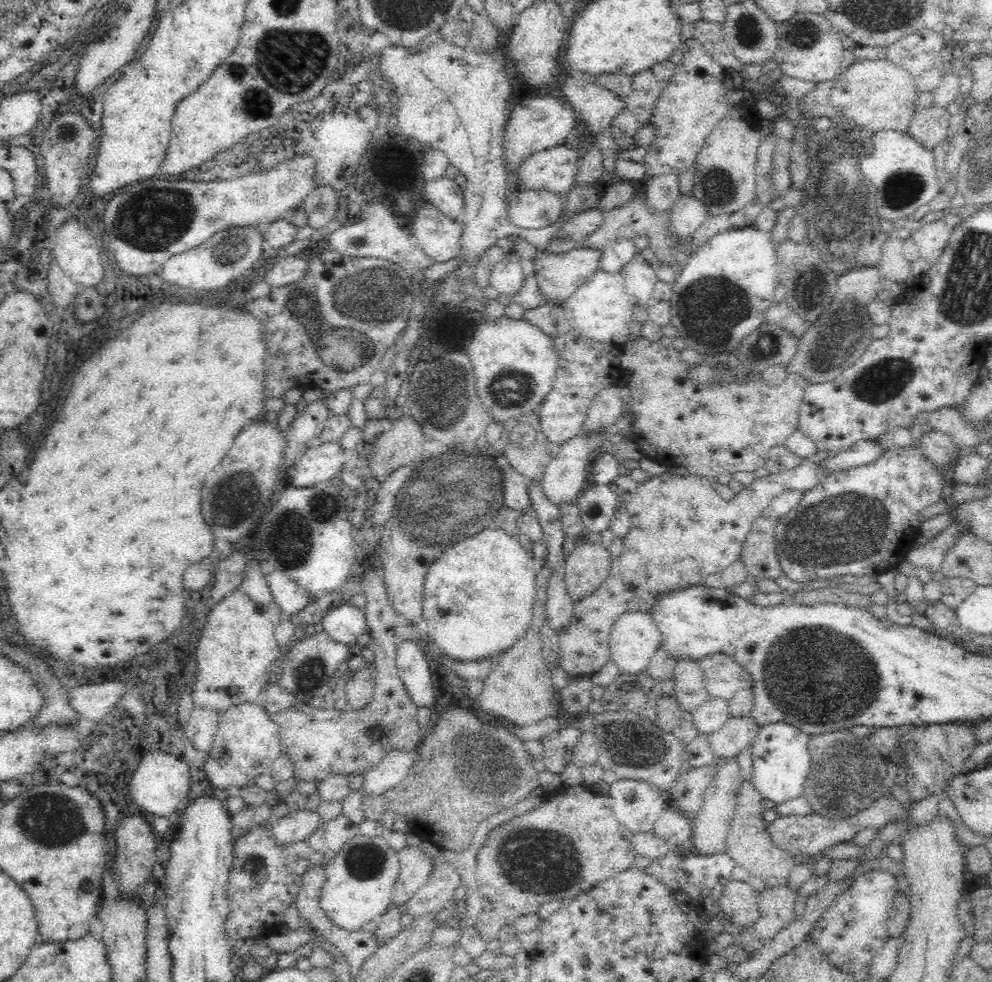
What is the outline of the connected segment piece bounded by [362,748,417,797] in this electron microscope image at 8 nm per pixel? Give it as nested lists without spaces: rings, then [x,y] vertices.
[[[389,748],[375,767],[364,774],[363,797],[379,795],[399,785],[408,775],[417,752],[404,751],[400,748]]]

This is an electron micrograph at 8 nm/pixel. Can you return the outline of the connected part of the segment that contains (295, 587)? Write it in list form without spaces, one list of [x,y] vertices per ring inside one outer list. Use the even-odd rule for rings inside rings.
[[[273,570],[265,576],[267,576],[274,601],[285,617],[300,613],[304,607],[313,602],[313,597],[285,573]]]

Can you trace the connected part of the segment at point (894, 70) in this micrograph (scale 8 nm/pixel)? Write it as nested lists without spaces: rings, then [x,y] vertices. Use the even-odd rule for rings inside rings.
[[[886,58],[856,59],[831,88],[829,104],[838,115],[867,132],[906,131],[919,107],[919,95],[912,75]]]

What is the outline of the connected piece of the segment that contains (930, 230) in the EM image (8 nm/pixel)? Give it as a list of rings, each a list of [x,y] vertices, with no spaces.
[[[943,220],[932,221],[911,233],[912,241],[920,246],[920,254],[931,264],[938,261],[950,241],[951,228]]]

